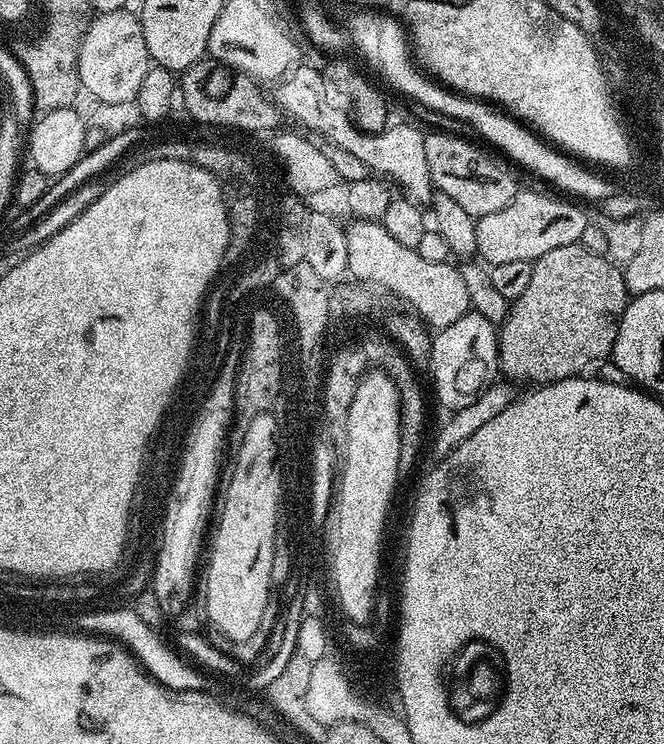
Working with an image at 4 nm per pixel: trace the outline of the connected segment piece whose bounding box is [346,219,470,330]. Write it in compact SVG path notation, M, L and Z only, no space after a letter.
M353 219L351 223L346 228L346 262L347 275L353 281L376 282L379 287L394 290L432 330L450 326L450 322L458 322L470 311L466 285L455 263L426 261L417 249L402 246L381 221Z

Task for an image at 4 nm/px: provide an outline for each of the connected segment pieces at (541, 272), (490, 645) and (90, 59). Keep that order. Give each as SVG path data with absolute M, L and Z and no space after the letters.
M579 243L571 244L570 246L558 246L554 250L550 250L550 254L542 254L534 261L532 273L530 274L530 283L526 285L526 290L522 293L522 298L511 301L508 316L498 328L500 338L500 372L503 373L503 375L508 375L509 377L505 377L507 377L509 381L515 382L517 385L532 384L528 386L552 386L555 385L557 380L570 380L579 377L581 373L583 373L580 372L583 368L588 368L591 364L593 364L593 366L599 365L611 357L614 338L618 334L620 319L630 299L630 284L623 271L621 271L619 267L615 268L609 260L607 255L599 256L596 253L591 253L590 250L584 248L583 245Z
M491 635L481 637L484 641L478 642L478 638L472 638L468 647L461 648L450 661L448 705L452 708L452 715L471 728L486 726L488 720L496 717L496 711L504 703L506 684L510 683L510 666L506 664L510 657L505 655L504 648L496 645L496 640Z
M123 8L97 13L80 44L78 68L81 89L112 106L135 101L146 70L152 65L139 17L129 10Z

